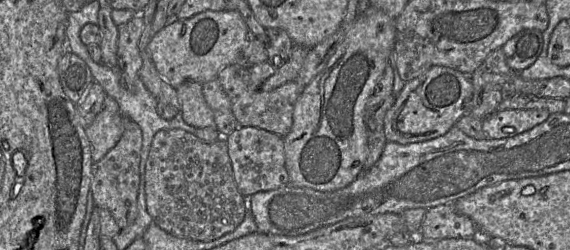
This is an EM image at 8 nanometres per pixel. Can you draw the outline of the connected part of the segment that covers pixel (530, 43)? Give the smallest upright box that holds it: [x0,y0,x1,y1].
[502,29,542,72]

